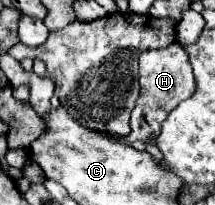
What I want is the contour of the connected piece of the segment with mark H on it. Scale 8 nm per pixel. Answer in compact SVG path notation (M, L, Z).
M171 44L167 48L159 50L143 50L139 54L139 98L135 102L135 110L131 114L131 134L123 136L123 144L133 144L135 140L147 142L151 140L155 144L161 124L167 118L167 114L181 102L191 98L195 92L195 78L191 72L191 64L187 60L187 54L181 44Z

